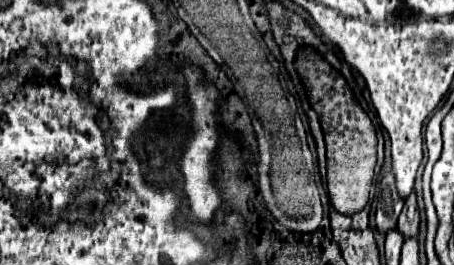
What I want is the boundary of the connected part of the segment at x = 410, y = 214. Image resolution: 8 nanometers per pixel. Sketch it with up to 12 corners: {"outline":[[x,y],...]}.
{"outline":[[415,193],[401,211],[397,229],[403,239],[417,235],[419,209]]}

